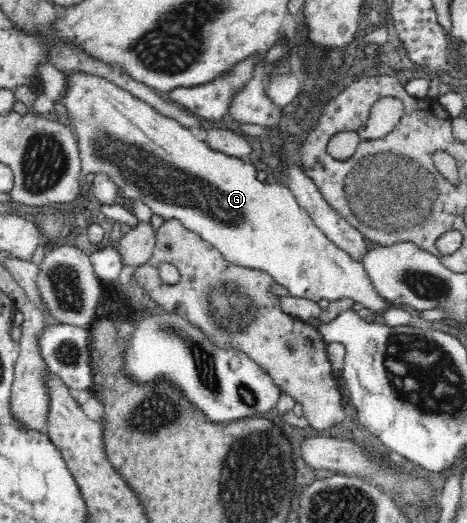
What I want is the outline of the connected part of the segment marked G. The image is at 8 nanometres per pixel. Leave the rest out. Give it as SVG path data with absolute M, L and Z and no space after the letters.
M76 69L60 70L60 75L64 76L60 103L68 111L71 128L76 129L82 175L104 173L119 188L122 197L143 201L164 220L180 221L185 229L215 245L233 264L268 272L278 285L285 287L289 296L316 302L350 298L381 316L393 307L375 288L364 264L352 259L313 225L289 188L279 182L260 183L254 164L214 150L206 141L198 141L194 131L188 131L176 119L162 115L106 77Z

